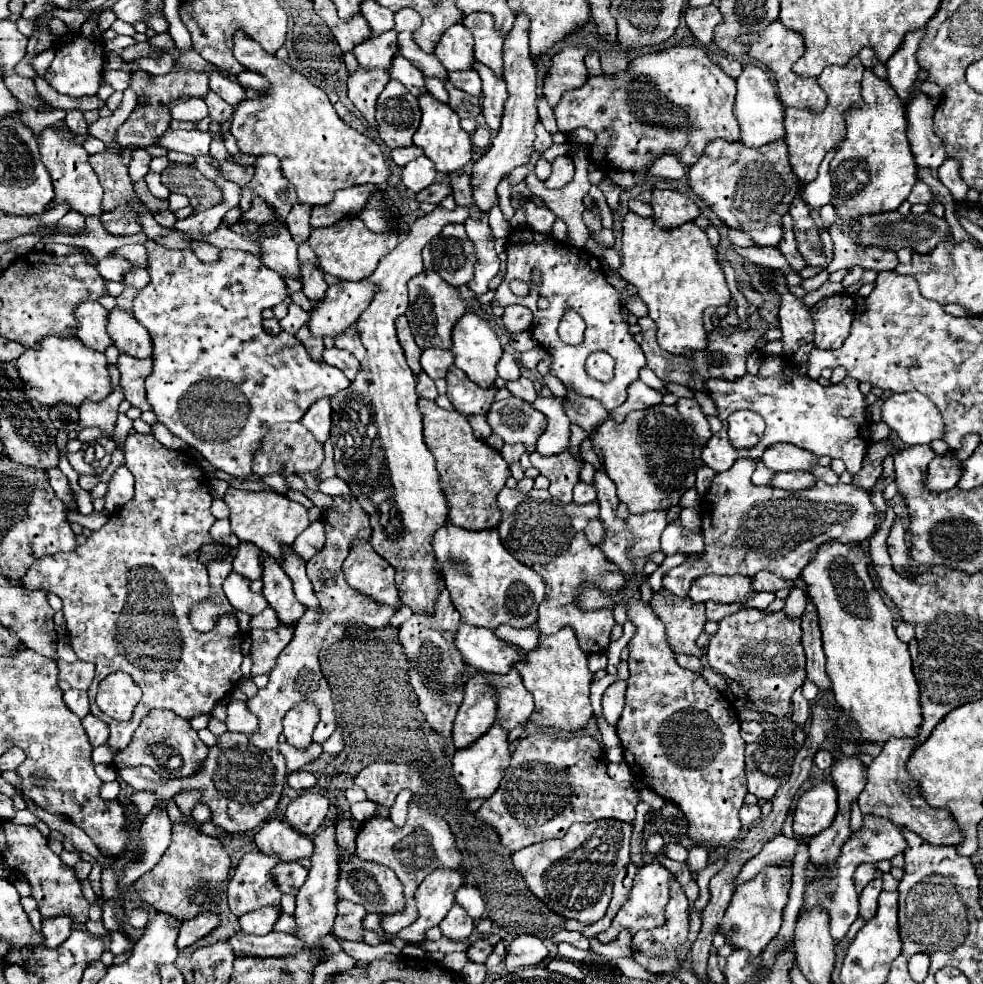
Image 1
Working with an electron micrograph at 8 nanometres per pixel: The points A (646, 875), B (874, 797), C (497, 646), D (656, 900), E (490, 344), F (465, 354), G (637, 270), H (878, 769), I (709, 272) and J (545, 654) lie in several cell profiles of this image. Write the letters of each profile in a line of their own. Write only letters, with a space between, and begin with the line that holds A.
A D
B H
C
E F
G I
J

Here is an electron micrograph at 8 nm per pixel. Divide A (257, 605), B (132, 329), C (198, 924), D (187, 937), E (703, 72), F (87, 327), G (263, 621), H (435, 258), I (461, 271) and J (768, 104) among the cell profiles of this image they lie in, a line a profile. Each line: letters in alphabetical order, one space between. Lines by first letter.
A
B
C D
E
F
G
H I
J

